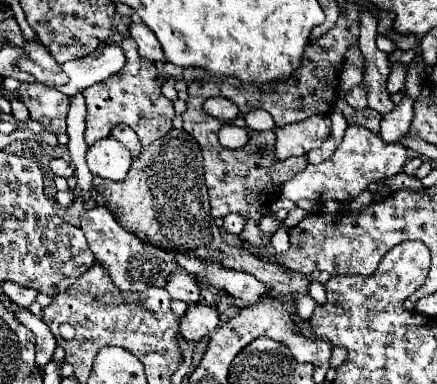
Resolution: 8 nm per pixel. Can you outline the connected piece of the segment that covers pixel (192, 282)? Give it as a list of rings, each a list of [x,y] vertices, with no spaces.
[[[177,266],[173,274],[169,274],[169,284],[165,284],[165,290],[173,300],[183,300],[187,304],[195,304],[199,300],[199,284],[197,280],[183,268]]]

